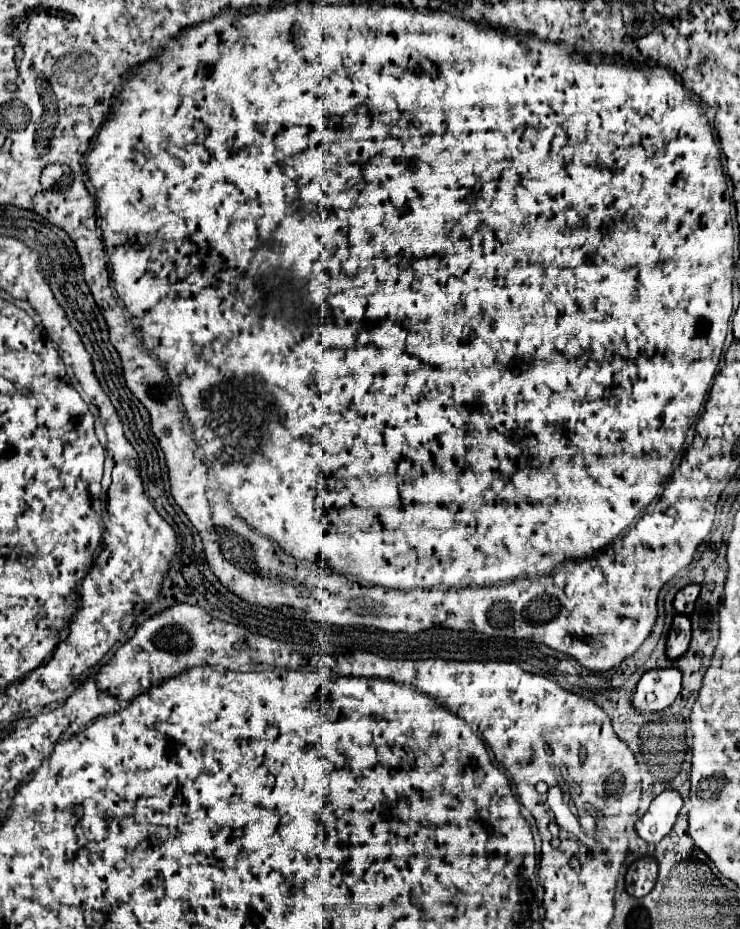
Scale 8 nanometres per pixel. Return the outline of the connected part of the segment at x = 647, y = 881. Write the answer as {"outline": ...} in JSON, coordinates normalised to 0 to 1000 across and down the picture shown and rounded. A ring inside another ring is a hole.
{"outline":[[[866,922],[861,927],[855,927],[847,935],[847,942],[845,942],[845,957],[853,966],[872,966],[885,948],[888,948],[888,927],[882,922]]]}

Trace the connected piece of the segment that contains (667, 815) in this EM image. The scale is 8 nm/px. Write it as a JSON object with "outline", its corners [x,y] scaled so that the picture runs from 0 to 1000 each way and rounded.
{"outline":[[[896,851],[888,856],[874,871],[874,875],[861,884],[858,895],[874,907],[891,907],[909,890],[918,871],[923,869],[923,860],[915,851]]]}

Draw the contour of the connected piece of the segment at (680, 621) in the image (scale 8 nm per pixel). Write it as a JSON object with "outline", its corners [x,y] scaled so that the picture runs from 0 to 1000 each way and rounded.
{"outline":[[[912,662],[909,673],[904,677],[901,686],[901,707],[904,709],[918,709],[931,694],[934,688],[934,668],[926,662]]]}

